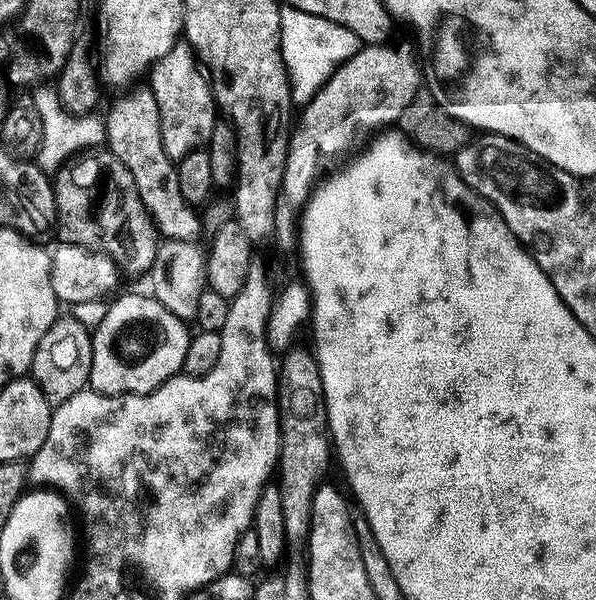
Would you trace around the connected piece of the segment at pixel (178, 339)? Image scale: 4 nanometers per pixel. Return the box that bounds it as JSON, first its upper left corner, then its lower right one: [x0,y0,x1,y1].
[90,294,193,396]

